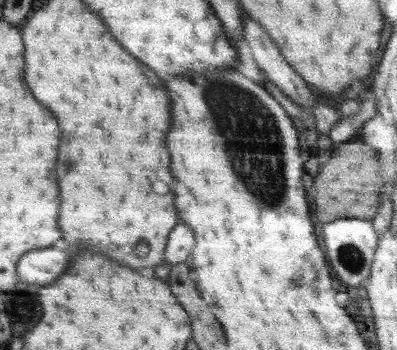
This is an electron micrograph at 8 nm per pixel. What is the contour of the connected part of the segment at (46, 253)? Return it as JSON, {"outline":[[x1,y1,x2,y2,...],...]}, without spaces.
{"outline":[[47,247,33,249,25,253,18,261,16,273,20,281,36,283,36,285,50,285,56,281,62,273,68,271,68,265,72,261,72,255,62,251,62,247]]}

